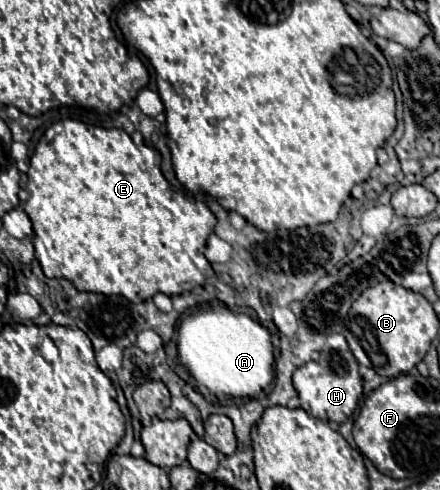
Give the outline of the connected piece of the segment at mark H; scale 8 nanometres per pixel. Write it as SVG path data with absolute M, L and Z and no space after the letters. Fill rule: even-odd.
M352 359L348 361L346 375L338 375L330 367L310 361L302 367L298 367L294 371L292 379L294 379L294 387L296 387L300 401L302 401L302 409L322 421L336 421L336 423L348 421L350 415L354 413L354 409L358 407L358 399L362 397L362 377L358 373L356 361L352 361Z

